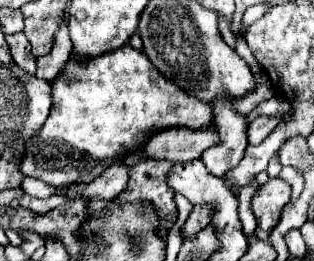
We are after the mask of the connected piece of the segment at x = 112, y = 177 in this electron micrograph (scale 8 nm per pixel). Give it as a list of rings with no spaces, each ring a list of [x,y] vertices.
[[[116,164],[110,166],[100,178],[96,178],[90,184],[74,184],[68,188],[68,196],[80,192],[84,198],[92,198],[92,196],[100,196],[106,200],[116,198],[128,184],[128,166],[126,164]]]

